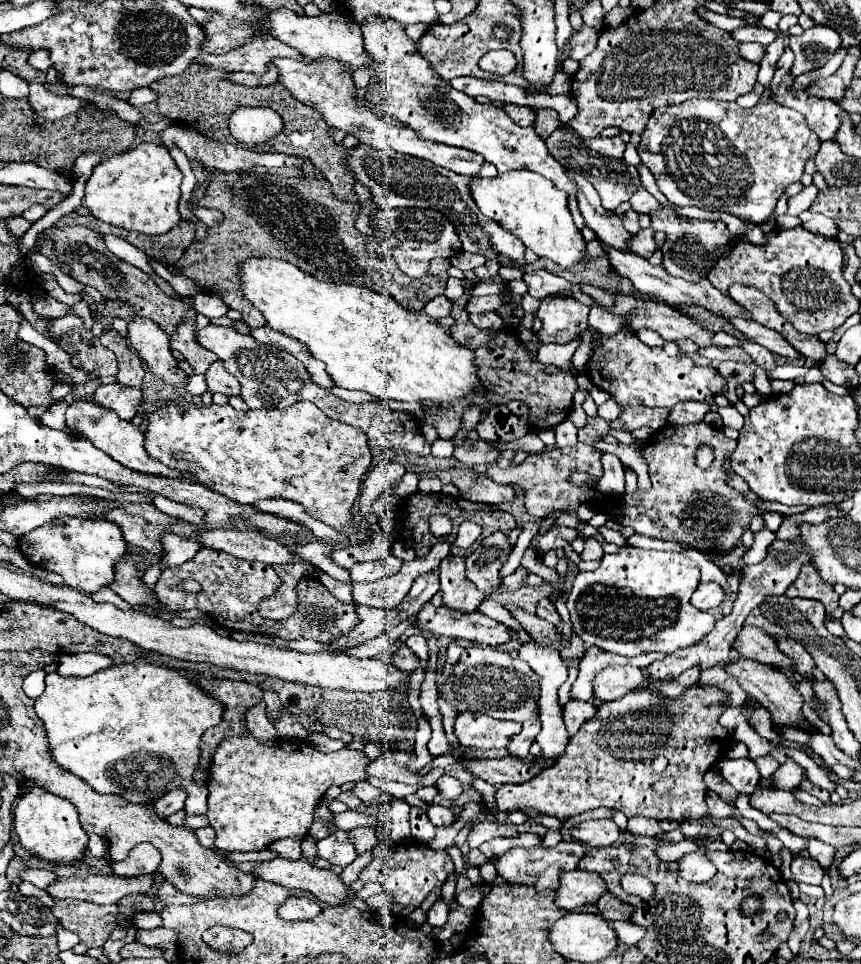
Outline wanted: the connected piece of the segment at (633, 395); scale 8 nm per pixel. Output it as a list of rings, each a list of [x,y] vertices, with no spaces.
[[[624,329],[614,337],[602,335],[600,347],[592,351],[588,361],[588,371],[594,371],[594,367],[598,367],[598,379],[592,379],[592,383],[598,389],[608,391],[620,407],[646,405],[670,409],[680,401],[712,401],[728,383],[712,365],[700,367],[688,357],[670,357],[664,349],[642,343],[630,329]]]

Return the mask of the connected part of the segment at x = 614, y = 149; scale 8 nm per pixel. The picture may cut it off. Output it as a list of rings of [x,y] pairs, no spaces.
[[[592,137],[586,139],[584,143],[590,145],[596,153],[602,153],[606,157],[616,157],[616,159],[622,159],[626,149],[626,143],[620,137]]]

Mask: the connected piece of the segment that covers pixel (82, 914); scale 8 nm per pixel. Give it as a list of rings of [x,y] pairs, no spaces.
[[[132,895],[132,897],[124,897],[118,903],[112,905],[98,905],[98,903],[90,903],[90,901],[80,901],[80,899],[58,899],[52,907],[54,915],[60,919],[60,923],[74,931],[80,937],[80,943],[84,943],[86,947],[102,947],[110,933],[118,927],[118,913],[122,907],[142,907],[142,911],[152,911],[154,909],[154,897],[150,895]]]

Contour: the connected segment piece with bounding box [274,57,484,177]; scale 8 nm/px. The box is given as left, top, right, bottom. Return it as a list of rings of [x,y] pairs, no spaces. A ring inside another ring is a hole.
[[[274,59],[274,67],[278,69],[280,75],[280,83],[302,103],[314,105],[318,107],[318,111],[322,113],[324,121],[330,127],[342,129],[346,133],[358,135],[362,143],[376,147],[376,149],[394,149],[406,155],[414,155],[426,161],[432,161],[434,165],[452,169],[454,173],[460,175],[478,175],[478,171],[484,165],[482,155],[476,155],[474,151],[468,149],[460,149],[460,147],[452,147],[452,145],[444,145],[444,143],[434,143],[434,141],[422,141],[412,129],[398,129],[394,125],[392,119],[388,117],[376,117],[374,113],[370,113],[362,103],[358,103],[354,97],[354,81],[352,75],[344,71],[344,67],[334,61],[334,59]]]

